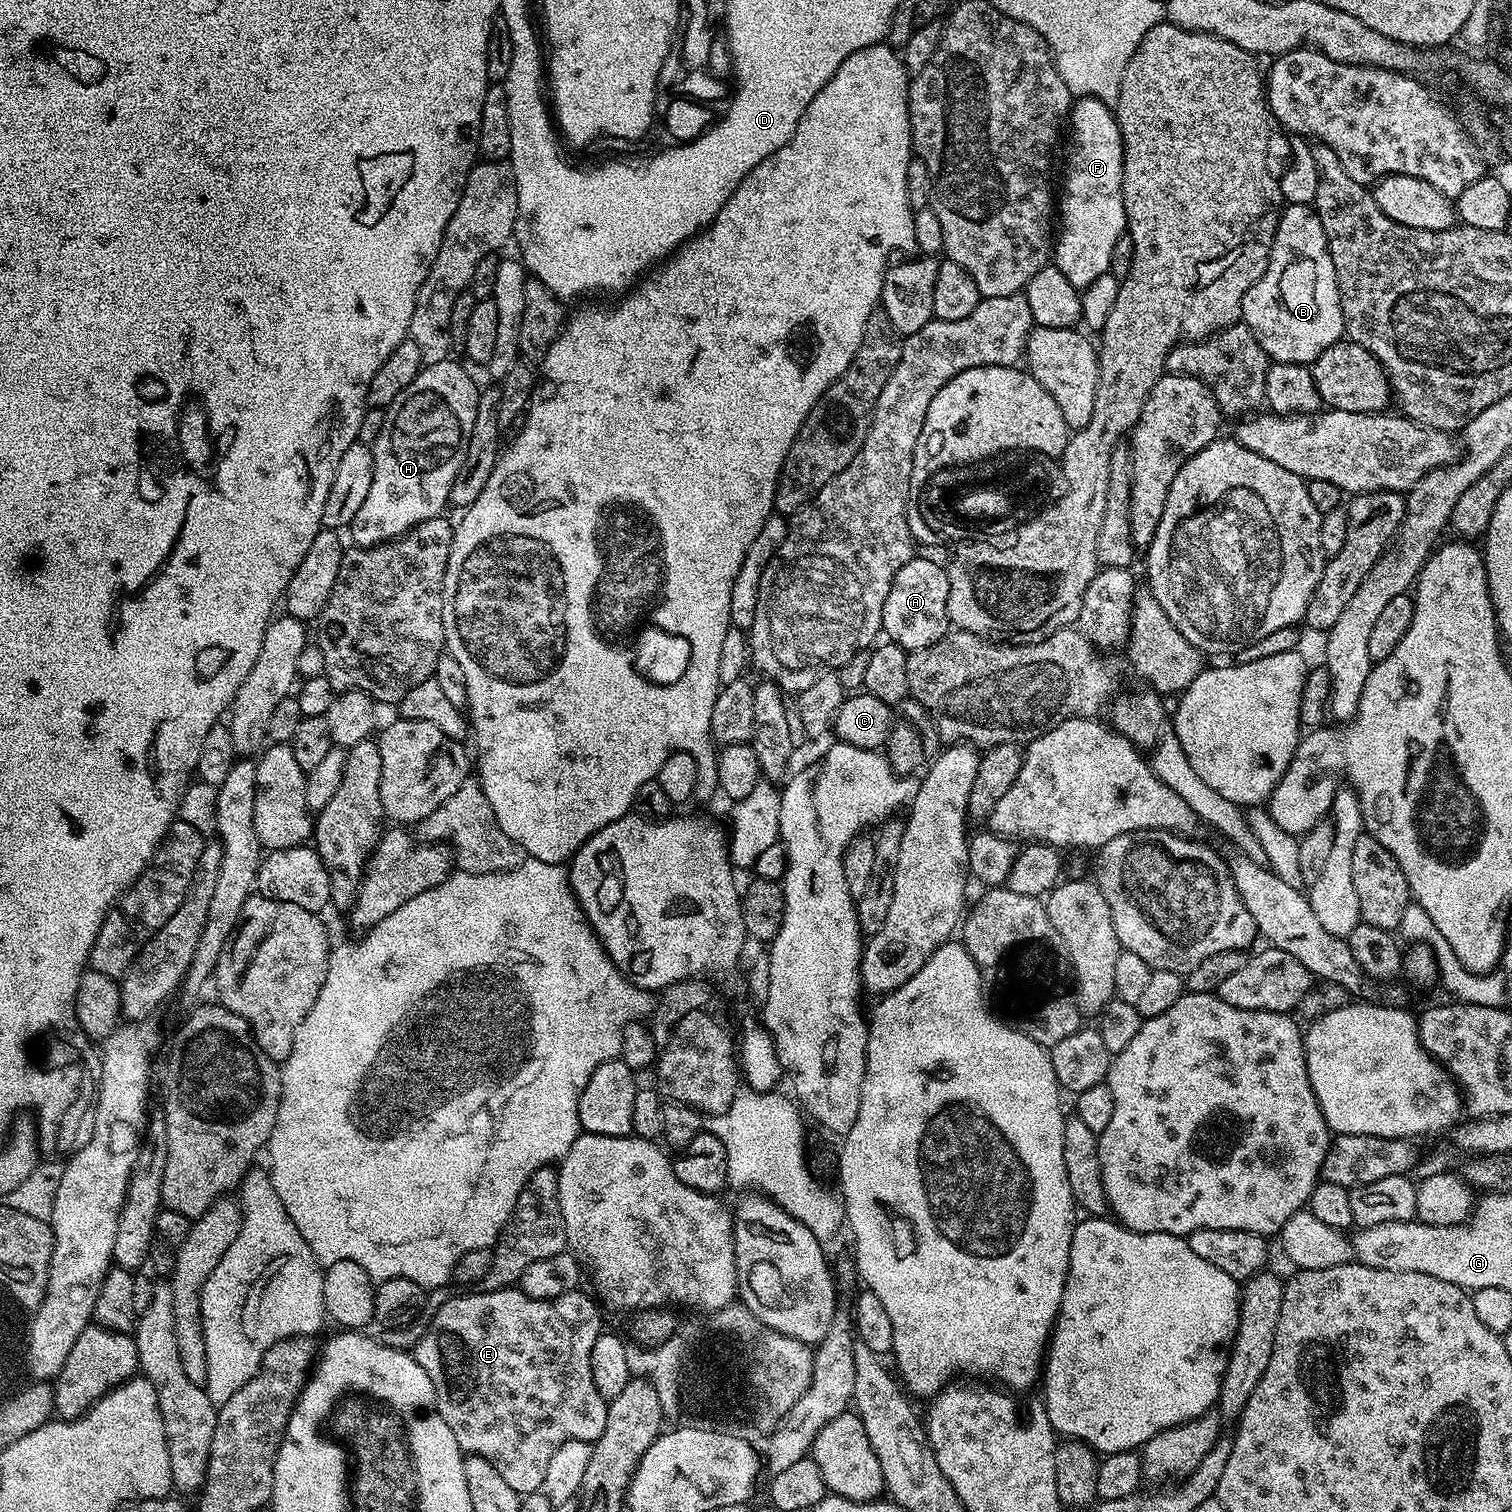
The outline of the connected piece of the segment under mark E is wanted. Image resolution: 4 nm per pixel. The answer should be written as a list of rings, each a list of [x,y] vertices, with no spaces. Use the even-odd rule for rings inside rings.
[[[516,1286],[489,1292],[477,1290],[465,1292],[468,1292],[465,1296],[455,1294],[450,1298],[450,1302],[438,1310],[438,1314],[430,1322],[426,1334],[422,1334],[422,1338],[415,1346],[416,1361],[418,1366],[422,1366],[426,1370],[426,1374],[434,1386],[436,1409],[446,1422],[446,1426],[450,1426],[450,1430],[454,1430],[454,1438],[458,1438],[461,1452],[470,1456],[486,1458],[486,1462],[490,1462],[490,1466],[494,1466],[494,1470],[498,1470],[498,1474],[502,1474],[502,1479],[515,1492],[527,1494],[541,1491],[546,1478],[546,1465],[550,1462],[550,1457],[554,1455],[554,1450],[558,1450],[558,1446],[562,1446],[562,1442],[577,1440],[592,1444],[602,1434],[602,1429],[606,1427],[608,1401],[602,1394],[598,1394],[598,1386],[594,1386],[594,1370],[590,1370],[590,1350],[594,1350],[594,1342],[600,1337],[602,1331],[602,1325],[600,1325],[601,1305],[595,1299],[592,1301],[584,1293],[584,1290],[562,1294],[558,1298],[549,1300],[530,1298]]]

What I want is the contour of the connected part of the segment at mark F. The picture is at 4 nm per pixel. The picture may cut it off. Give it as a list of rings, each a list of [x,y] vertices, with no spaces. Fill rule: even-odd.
[[[1085,96],[1077,99],[1072,105],[1070,113],[1070,132],[1072,128],[1072,153],[1068,156],[1068,173],[1064,176],[1064,193],[1058,196],[1058,235],[1054,240],[1054,267],[1062,270],[1062,274],[1066,274],[1066,282],[1070,282],[1070,286],[1083,290],[1086,286],[1090,286],[1090,282],[1094,282],[1094,278],[1098,278],[1102,274],[1109,272],[1110,254],[1114,254],[1114,245],[1117,244],[1118,238],[1125,235],[1128,227],[1128,219],[1126,218],[1126,210],[1124,209],[1124,199],[1122,198],[1122,182],[1124,181],[1124,143],[1122,142],[1122,134],[1120,133],[1120,123],[1116,121],[1116,113],[1109,105],[1104,104],[1101,100],[1094,99],[1093,96]]]

